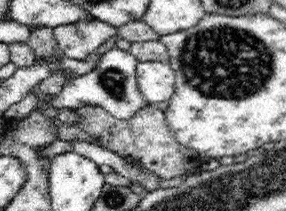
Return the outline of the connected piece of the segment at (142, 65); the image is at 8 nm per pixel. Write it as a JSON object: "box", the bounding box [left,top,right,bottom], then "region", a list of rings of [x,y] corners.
{"box":[134,61,176,104],"region":[[[138,61],[134,75],[138,91],[150,104],[169,101],[174,93],[176,77],[169,61]]]}

